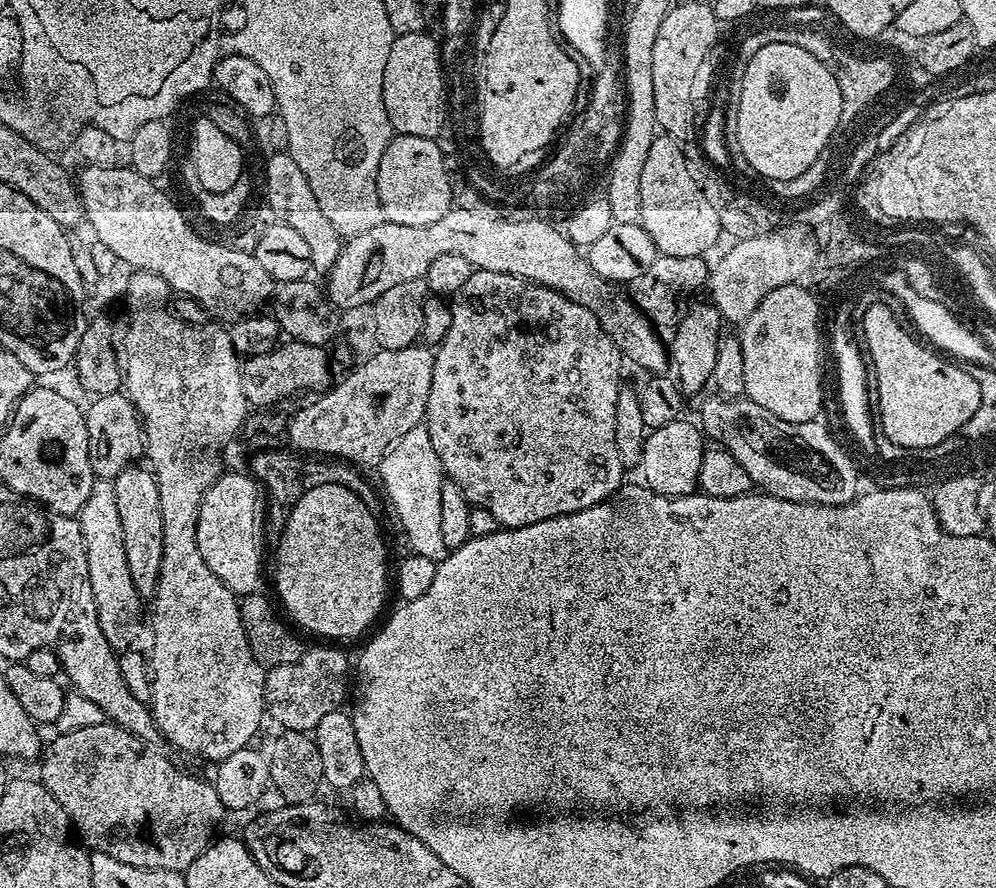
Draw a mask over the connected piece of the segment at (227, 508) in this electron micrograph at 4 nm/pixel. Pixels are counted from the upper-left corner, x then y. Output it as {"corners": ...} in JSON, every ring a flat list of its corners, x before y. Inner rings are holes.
{"corners":[[225,471,206,490,198,514,198,550,206,558,206,566,218,574,218,578,230,591,237,594,255,592,260,585,260,559,266,549,266,504,262,499,262,488,251,475]]}

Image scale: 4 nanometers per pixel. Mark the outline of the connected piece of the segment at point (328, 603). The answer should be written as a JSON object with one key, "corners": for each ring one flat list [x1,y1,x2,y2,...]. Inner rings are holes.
{"corners":[[327,484,308,488,298,498,286,522,276,552,276,592,284,603,283,611,293,616,304,628,320,636,333,636,344,640,347,636,360,636,376,620,384,608,384,595,390,592,390,564,384,549,384,536,380,533,377,513,364,505,362,498,346,486]]}

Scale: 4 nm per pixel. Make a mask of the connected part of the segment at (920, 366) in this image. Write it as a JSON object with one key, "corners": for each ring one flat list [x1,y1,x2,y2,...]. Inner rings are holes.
{"corners":[[872,308,868,312,864,348,867,359,870,361,871,371,874,373,874,400,875,403,876,400,880,403,880,412,878,408,879,427,886,438,890,442,896,443,898,447,926,448,934,446,944,439,957,435,967,420,978,410,979,386,969,374,967,367,937,354,931,347,921,343,909,329,893,324,892,316,889,316,884,308]]}

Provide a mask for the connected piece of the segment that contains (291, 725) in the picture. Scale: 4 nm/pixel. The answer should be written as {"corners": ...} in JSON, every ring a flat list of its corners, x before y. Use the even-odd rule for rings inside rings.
{"corners":[[328,646,309,647,298,662,267,669,264,677,264,699,267,715,281,729,290,732,312,732,326,716,343,707,346,696,342,678,348,670,345,654]]}

